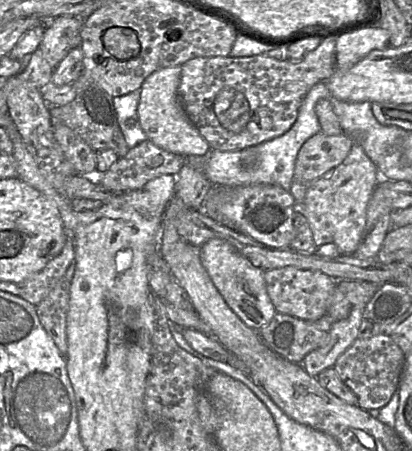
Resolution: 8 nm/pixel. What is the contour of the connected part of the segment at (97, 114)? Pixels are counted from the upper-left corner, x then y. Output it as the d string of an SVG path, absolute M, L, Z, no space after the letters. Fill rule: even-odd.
M81 74L73 83L75 98L66 105L50 106L51 125L62 123L77 133L94 151L111 149L117 156L123 157L129 151L124 136L119 128L113 97L107 94L88 76Z

